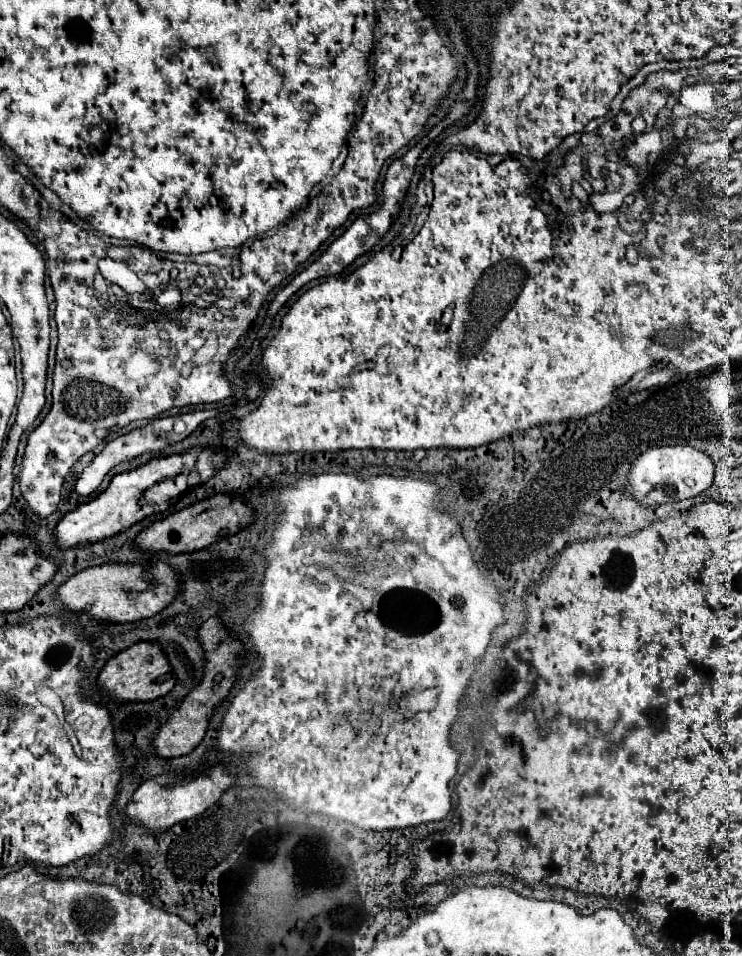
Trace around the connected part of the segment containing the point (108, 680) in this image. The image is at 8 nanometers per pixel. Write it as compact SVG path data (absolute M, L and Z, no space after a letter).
M137 643L117 655L113 655L97 677L97 687L103 695L117 701L151 701L169 693L175 685L173 669L161 649L153 643Z

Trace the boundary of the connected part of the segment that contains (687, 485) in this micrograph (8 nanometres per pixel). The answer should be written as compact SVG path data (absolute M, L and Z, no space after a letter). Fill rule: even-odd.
M691 445L651 447L643 455L639 455L639 459L635 459L635 463L631 465L627 485L631 487L631 495L637 501L653 507L661 503L691 499L703 493L713 483L713 473L715 473L713 459L707 453L693 449Z

